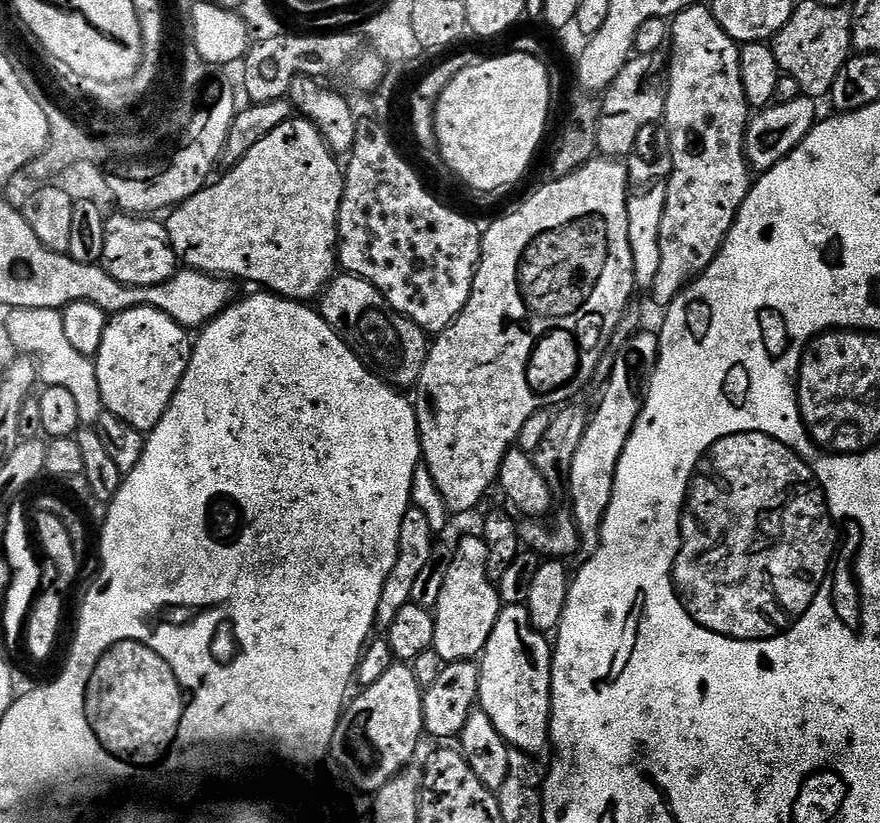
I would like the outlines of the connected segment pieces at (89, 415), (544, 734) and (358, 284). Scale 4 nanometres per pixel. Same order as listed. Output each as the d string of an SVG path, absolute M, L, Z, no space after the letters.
M14 308L7 313L6 327L10 341L17 353L27 354L36 361L38 380L44 386L63 386L70 390L78 405L78 418L81 425L99 425L100 416L105 412L102 390L98 390L98 374L93 357L80 354L66 338L62 327L63 311L55 308Z
M509 604L501 607L498 622L494 622L494 630L478 660L479 709L489 716L509 746L533 758L550 744L553 651L549 637L533 626L527 607Z
M337 274L328 282L318 300L318 311L324 320L339 332L355 352L389 384L401 389L415 385L428 357L430 340L410 318L406 318L379 290L361 276Z

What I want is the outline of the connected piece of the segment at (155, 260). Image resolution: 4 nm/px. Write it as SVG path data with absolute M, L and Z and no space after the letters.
M115 214L109 215L106 219L106 243L102 245L102 258L100 259L100 264L106 271L108 271L110 278L114 278L118 282L127 284L129 288L149 288L154 284L161 284L162 282L166 282L172 276L176 275L178 271L176 251L174 250L174 246L170 246L170 238L168 237L167 227L165 227L161 221L159 224L158 221L154 220L156 218L149 218L144 214L118 214L120 216L114 215Z

